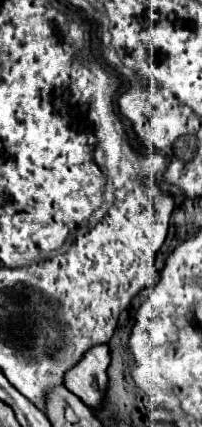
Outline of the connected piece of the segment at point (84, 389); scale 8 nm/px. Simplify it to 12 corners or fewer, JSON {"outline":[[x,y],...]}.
{"outline":[[94,345],[64,385],[96,409],[106,391],[108,345]]}

